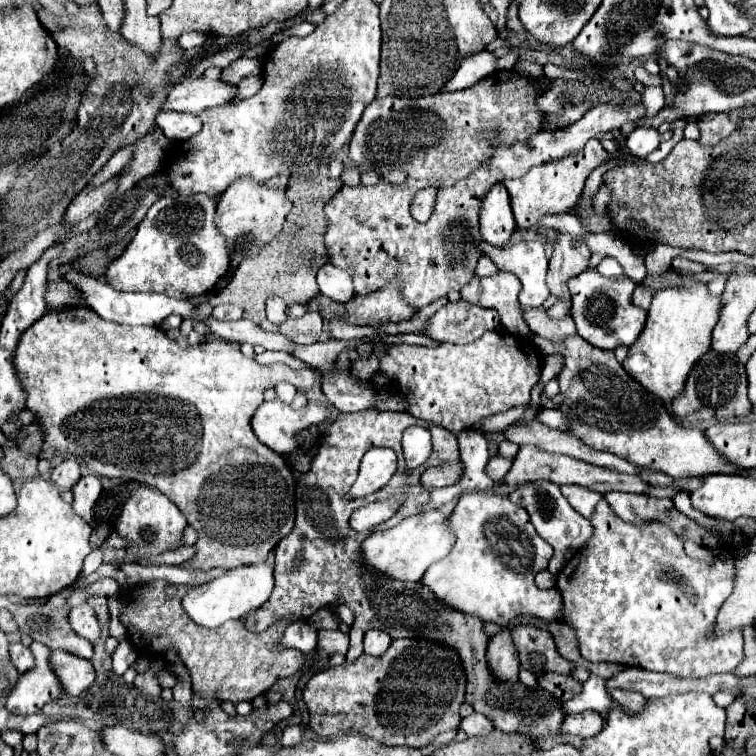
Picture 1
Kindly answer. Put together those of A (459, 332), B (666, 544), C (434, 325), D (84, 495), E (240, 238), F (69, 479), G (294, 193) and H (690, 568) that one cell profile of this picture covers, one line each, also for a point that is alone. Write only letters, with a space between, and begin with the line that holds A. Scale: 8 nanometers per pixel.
A C
B H
D
E
F
G

